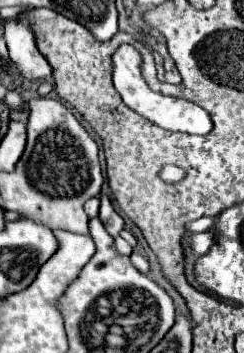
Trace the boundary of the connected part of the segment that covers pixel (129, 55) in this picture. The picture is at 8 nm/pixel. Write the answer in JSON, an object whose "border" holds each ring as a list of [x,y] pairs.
{"border":[[[123,44],[116,53],[113,55],[113,85],[115,89],[119,91],[121,99],[125,101],[125,105],[133,111],[137,111],[139,115],[143,117],[149,117],[149,121],[157,123],[159,127],[163,129],[169,129],[169,131],[181,131],[181,133],[193,133],[193,135],[207,135],[211,129],[213,129],[213,123],[211,123],[211,117],[209,113],[187,101],[187,99],[179,97],[169,97],[169,95],[161,95],[157,91],[153,91],[143,73],[141,73],[141,55],[135,51],[127,50],[124,47],[134,47],[133,45]]]}

